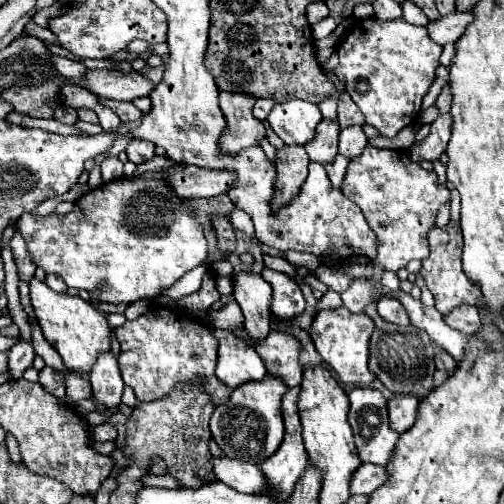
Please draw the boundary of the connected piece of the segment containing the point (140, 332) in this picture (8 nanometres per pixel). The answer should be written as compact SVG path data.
M152 307L136 321L126 321L124 325L116 327L114 335L122 345L122 353L118 357L122 379L134 389L138 401L160 399L170 393L174 385L190 383L200 375L204 379L206 391L210 391L210 397L216 405L226 403L226 399L230 397L232 391L214 375L218 341L210 335L210 329L206 329L204 323L190 321L188 313L174 313L174 309L166 307Z

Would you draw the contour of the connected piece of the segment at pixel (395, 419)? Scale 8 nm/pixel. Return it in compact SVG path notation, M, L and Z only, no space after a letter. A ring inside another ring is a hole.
M396 395L388 401L388 413L390 413L390 425L394 431L404 433L410 427L414 427L418 417L418 399L414 395Z

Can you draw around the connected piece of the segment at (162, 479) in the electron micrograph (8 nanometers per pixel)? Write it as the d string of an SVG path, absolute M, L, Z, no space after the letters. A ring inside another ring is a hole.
M148 475L148 477L144 477L144 485L166 487L166 489L176 489L178 487L178 483L172 475Z

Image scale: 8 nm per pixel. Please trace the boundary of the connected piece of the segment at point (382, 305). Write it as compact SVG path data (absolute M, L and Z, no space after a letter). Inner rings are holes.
M382 297L378 301L378 313L384 321L390 321L390 323L396 323L396 325L408 325L410 319L406 315L406 309L396 301L396 299L388 299L388 297Z

